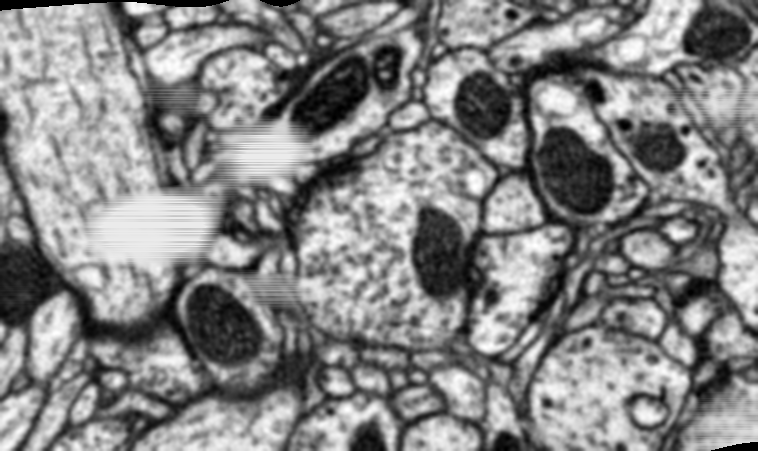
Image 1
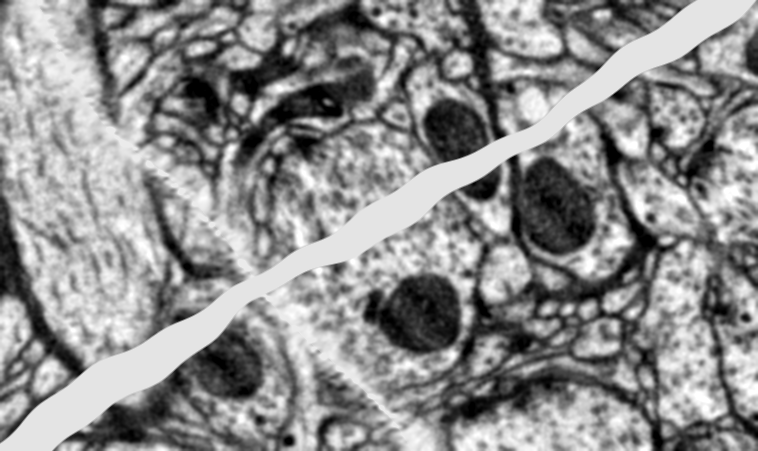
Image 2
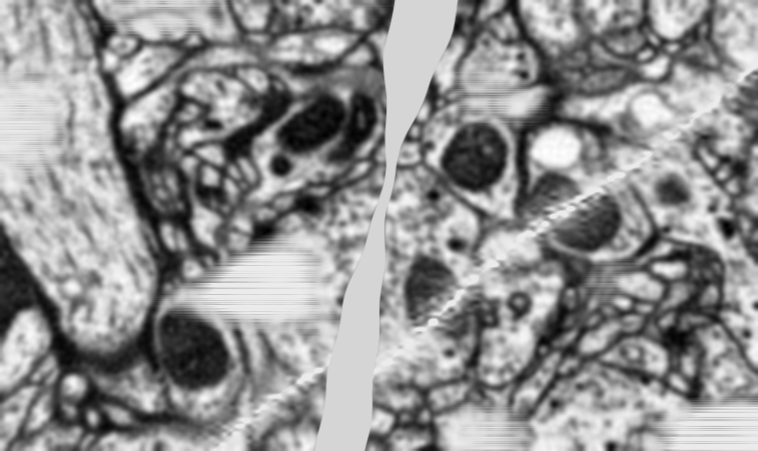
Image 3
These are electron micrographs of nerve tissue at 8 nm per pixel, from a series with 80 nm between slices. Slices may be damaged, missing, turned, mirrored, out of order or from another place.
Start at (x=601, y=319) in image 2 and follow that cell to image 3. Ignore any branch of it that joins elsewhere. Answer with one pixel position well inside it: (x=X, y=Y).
(x=610, y=331)

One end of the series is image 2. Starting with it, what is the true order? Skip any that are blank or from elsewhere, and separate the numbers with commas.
2, 3, 1

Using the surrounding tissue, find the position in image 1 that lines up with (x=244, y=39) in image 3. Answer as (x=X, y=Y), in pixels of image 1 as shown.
(x=273, y=20)

